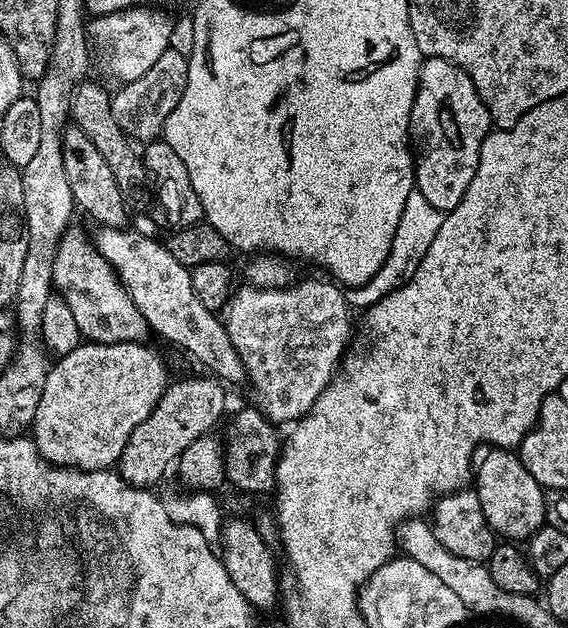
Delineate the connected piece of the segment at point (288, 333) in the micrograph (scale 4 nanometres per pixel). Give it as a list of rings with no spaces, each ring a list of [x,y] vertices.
[[[304,280],[301,284],[293,282],[286,288],[239,287],[233,291],[226,308],[226,325],[230,340],[242,360],[242,366],[245,367],[247,383],[253,384],[260,395],[254,400],[255,407],[277,426],[291,425],[301,420],[312,409],[322,390],[326,390],[326,386],[331,384],[337,375],[338,365],[349,347],[350,305],[345,300],[343,291],[335,283],[324,280]]]

